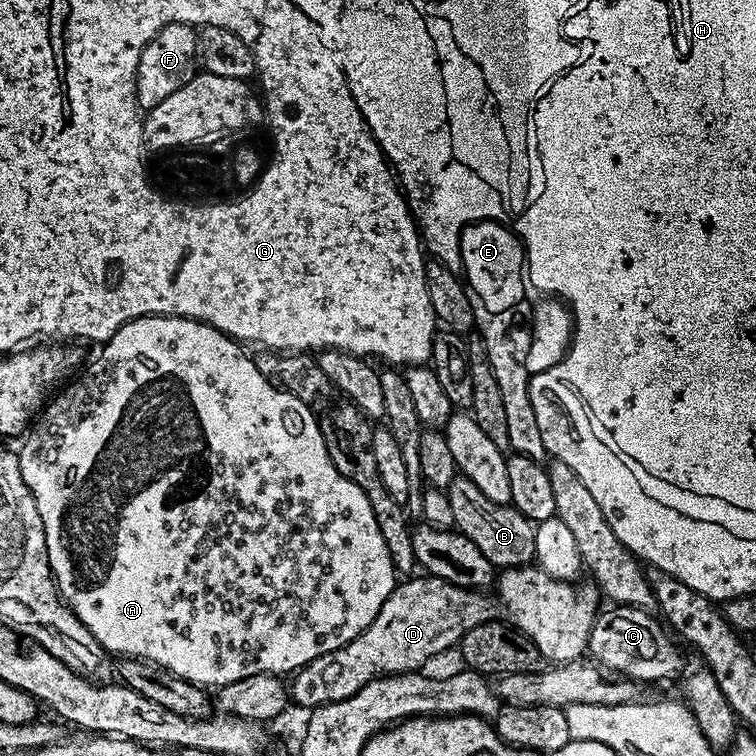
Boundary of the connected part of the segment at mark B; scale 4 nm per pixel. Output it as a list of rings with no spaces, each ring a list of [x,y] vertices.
[[[457,475],[446,491],[450,507],[454,509],[456,528],[463,536],[470,538],[470,542],[474,542],[474,546],[478,546],[482,554],[486,554],[493,569],[507,570],[533,563],[536,532],[533,521],[526,519],[514,507],[490,502],[490,498],[486,498],[486,494],[482,494],[482,490],[478,490],[478,486],[474,486],[474,482],[470,482],[465,476]]]

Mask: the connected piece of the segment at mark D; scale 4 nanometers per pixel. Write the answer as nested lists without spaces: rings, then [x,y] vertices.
[[[419,575],[401,579],[397,583],[386,602],[382,602],[382,610],[378,610],[374,622],[370,622],[370,626],[365,632],[358,634],[358,638],[330,654],[314,658],[304,668],[299,669],[290,680],[291,699],[295,703],[297,700],[306,708],[305,710],[313,710],[322,704],[341,702],[344,698],[350,698],[368,682],[385,674],[415,673],[422,668],[426,658],[431,658],[447,648],[457,647],[460,639],[470,630],[493,619],[492,600],[483,591],[459,588],[456,584],[446,582],[437,576]]]

